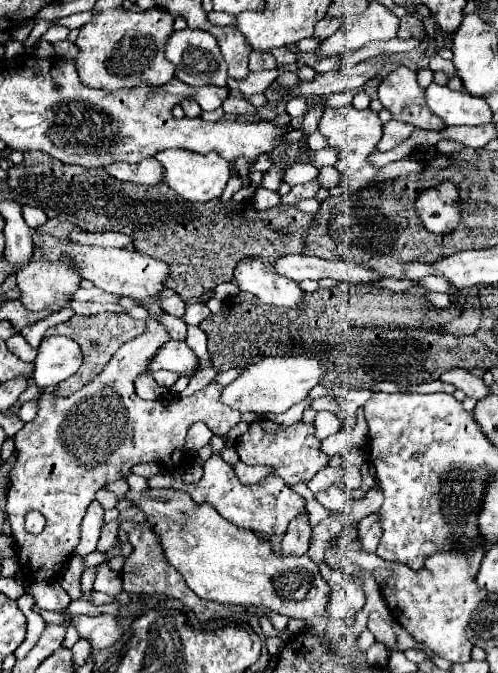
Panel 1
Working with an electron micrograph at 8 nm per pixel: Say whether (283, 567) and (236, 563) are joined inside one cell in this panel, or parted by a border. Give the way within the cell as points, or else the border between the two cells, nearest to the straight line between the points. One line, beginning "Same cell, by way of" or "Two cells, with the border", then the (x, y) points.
Same cell, by way of (259, 561)

